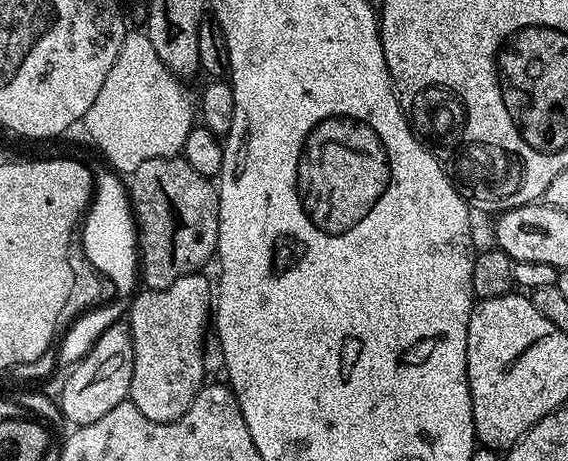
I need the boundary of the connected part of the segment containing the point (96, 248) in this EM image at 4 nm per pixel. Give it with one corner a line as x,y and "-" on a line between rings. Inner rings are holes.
93,166
91,175
96,184
91,193
88,193
84,204
85,214
88,215
88,233
86,233
86,245
88,253
94,259
98,267
102,267
106,273
110,273
110,289
112,298
119,295
131,294
130,286
136,283
136,268
140,260
136,254
136,224
131,218
132,208
128,198
127,188
115,175
109,166

